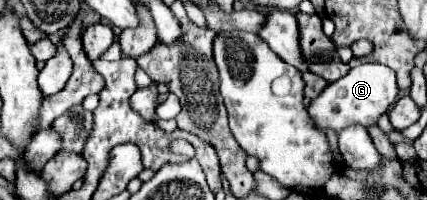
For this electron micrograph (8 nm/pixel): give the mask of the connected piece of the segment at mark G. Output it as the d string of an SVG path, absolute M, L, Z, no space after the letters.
M363 63L353 67L345 77L341 77L339 81L327 85L327 89L323 89L323 93L311 101L309 105L309 113L311 119L315 121L315 125L319 129L345 129L347 125L375 125L379 115L387 113L387 109L397 101L397 81L395 81L395 71L387 65L381 63Z

